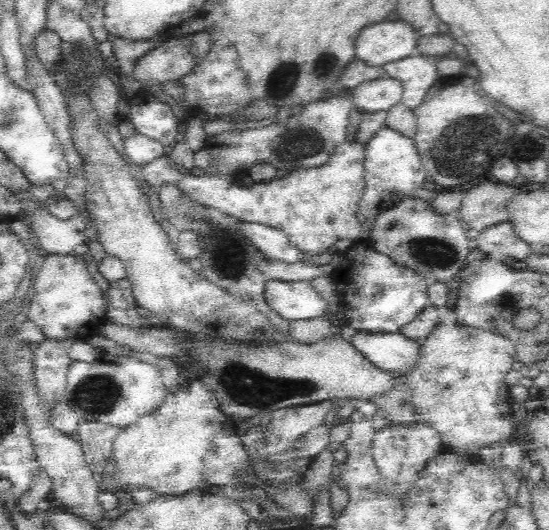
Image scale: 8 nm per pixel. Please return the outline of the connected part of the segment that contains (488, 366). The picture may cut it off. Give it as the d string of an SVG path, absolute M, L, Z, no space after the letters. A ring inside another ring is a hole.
M449 311L440 317L438 325L430 335L419 342L420 358L417 363L407 369L406 373L391 374L398 384L393 390L367 401L375 402L378 410L395 424L413 425L425 422L433 426L441 436L441 444L445 453L451 453L460 461L472 464L483 449L489 445L497 445L513 439L516 421L512 412L510 386L505 383L505 375L516 368L516 348L513 342L500 333L459 325L457 314Z

